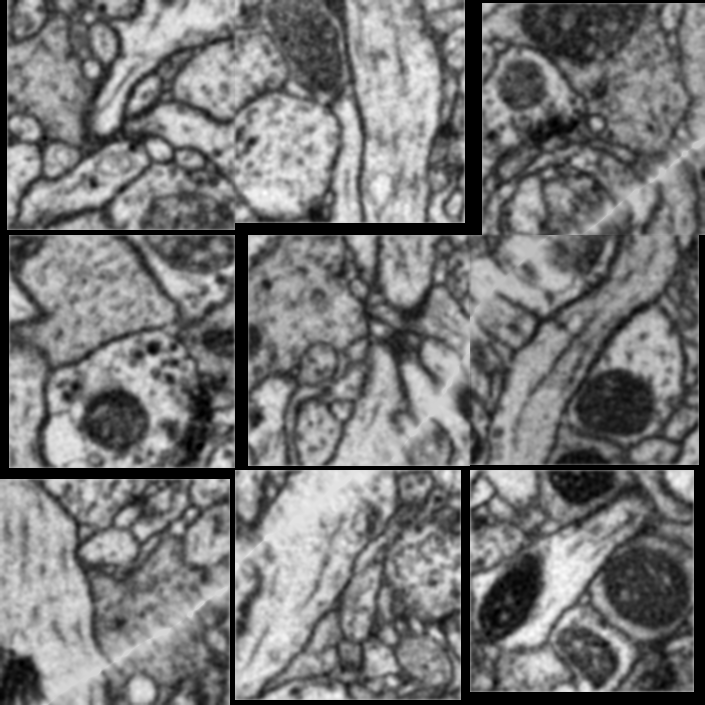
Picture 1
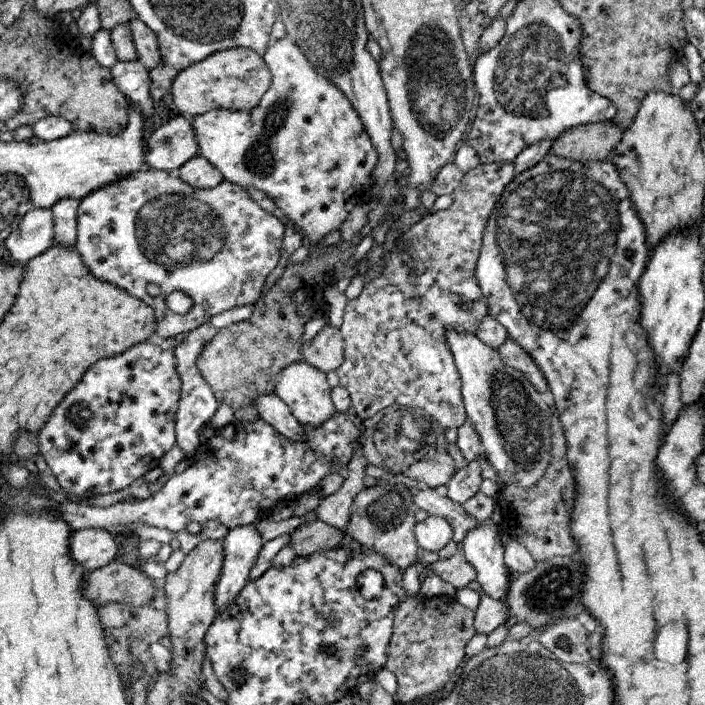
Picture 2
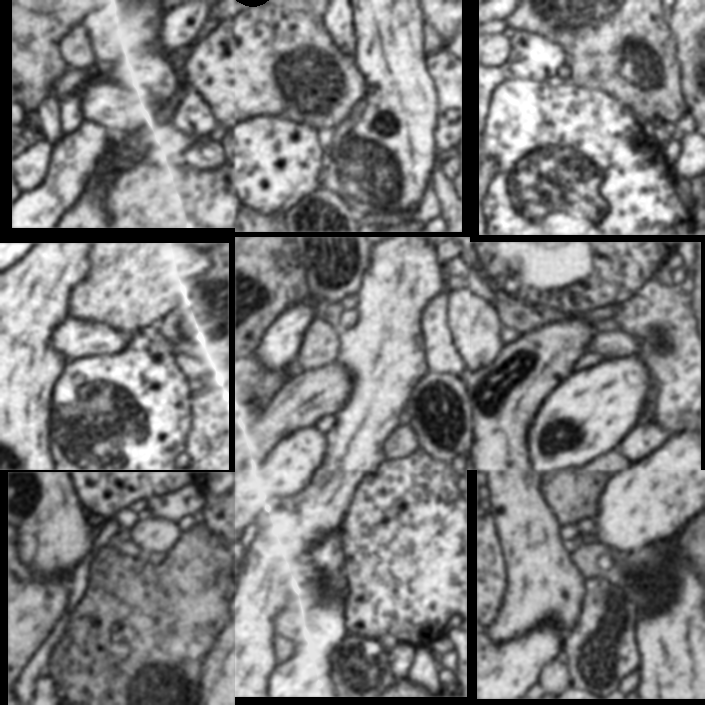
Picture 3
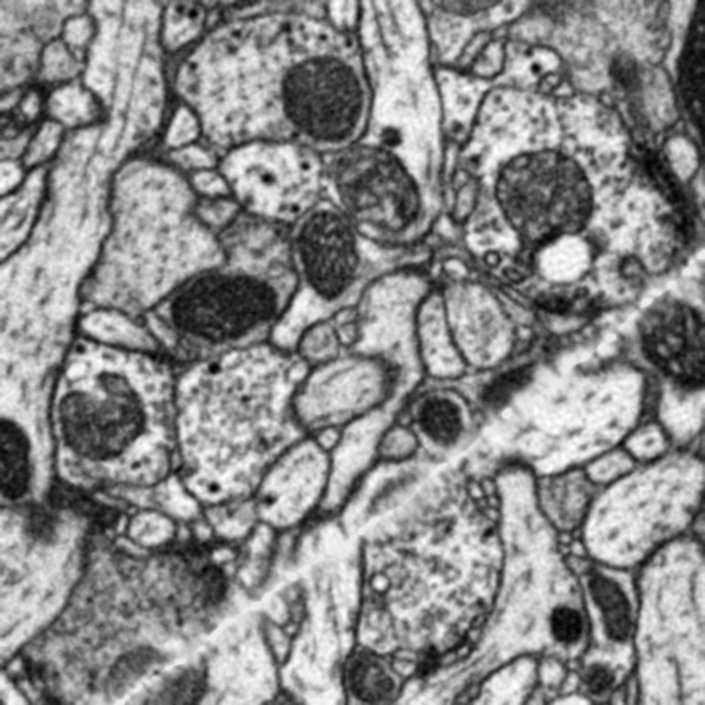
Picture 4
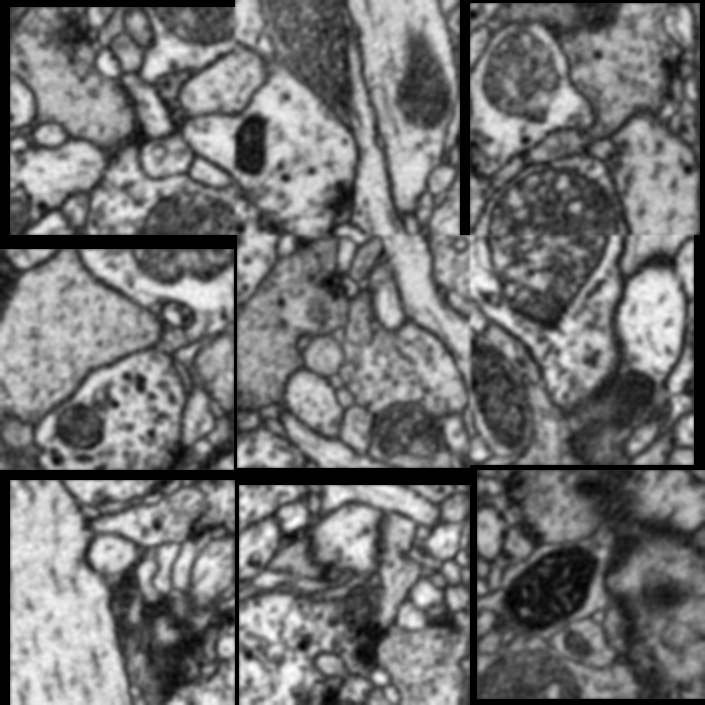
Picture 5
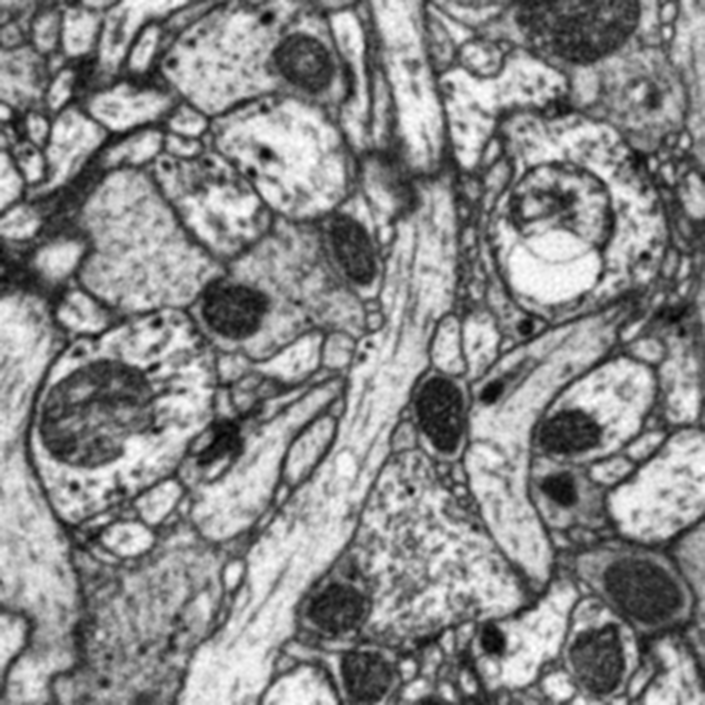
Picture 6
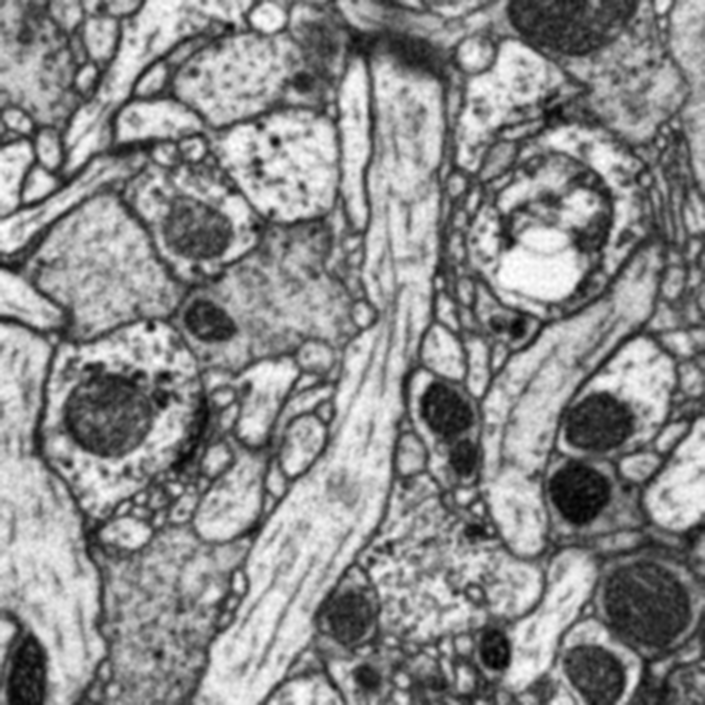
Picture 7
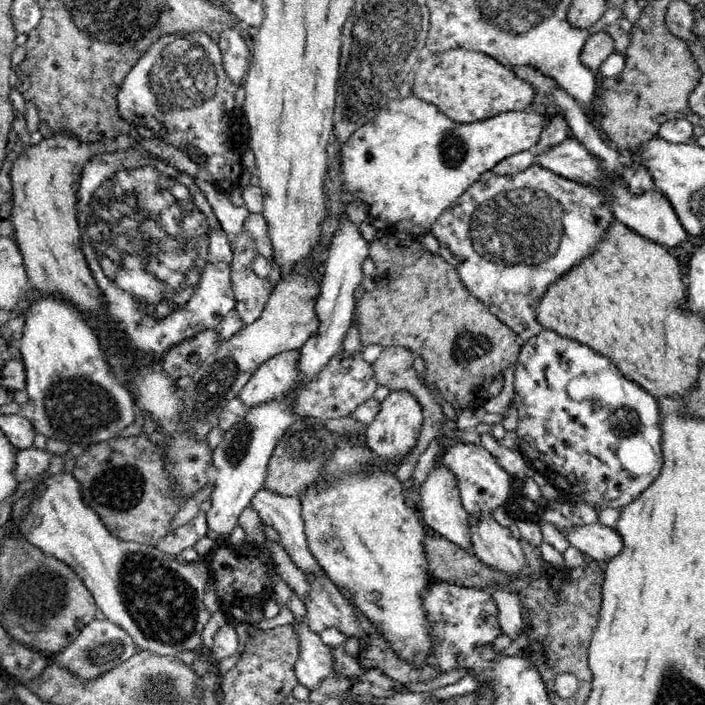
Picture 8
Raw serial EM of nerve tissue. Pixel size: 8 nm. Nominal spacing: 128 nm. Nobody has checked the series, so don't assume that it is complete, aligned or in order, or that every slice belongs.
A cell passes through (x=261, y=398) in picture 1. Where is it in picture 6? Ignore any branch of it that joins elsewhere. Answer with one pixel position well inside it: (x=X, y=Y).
(x=295, y=363)

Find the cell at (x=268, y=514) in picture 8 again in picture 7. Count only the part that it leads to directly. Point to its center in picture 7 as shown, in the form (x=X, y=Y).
(x=351, y=614)

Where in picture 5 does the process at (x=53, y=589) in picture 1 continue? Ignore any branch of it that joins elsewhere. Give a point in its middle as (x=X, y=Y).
(x=61, y=688)

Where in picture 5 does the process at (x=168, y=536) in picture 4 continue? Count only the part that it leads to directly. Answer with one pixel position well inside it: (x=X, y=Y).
(x=111, y=554)

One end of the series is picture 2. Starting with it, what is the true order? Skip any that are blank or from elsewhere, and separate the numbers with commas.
2, 5, 8, 1, 7, 6, 3, 4

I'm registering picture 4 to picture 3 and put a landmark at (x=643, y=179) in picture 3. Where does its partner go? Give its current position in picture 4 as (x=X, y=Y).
(x=631, y=190)

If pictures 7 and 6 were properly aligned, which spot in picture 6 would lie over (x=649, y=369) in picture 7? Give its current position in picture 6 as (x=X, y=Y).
(x=640, y=378)

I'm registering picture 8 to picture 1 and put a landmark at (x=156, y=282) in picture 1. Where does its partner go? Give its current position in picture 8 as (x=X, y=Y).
(x=547, y=275)

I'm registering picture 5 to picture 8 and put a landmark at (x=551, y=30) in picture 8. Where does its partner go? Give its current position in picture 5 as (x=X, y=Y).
(x=162, y=30)

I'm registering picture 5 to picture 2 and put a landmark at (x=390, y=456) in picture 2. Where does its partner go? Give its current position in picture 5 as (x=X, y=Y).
(x=391, y=453)

